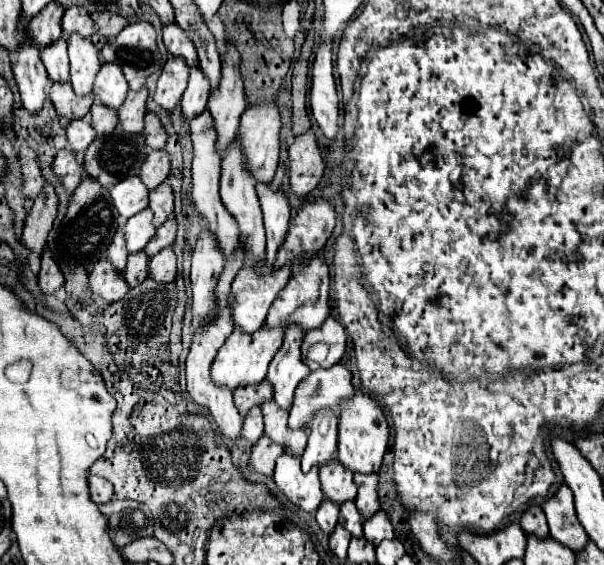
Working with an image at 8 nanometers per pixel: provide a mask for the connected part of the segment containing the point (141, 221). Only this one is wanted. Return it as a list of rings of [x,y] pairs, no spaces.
[[[149,208],[141,210],[139,214],[135,214],[131,220],[127,220],[125,224],[125,240],[127,240],[127,250],[135,252],[135,250],[143,250],[147,246],[147,242],[153,238],[155,234],[155,226],[153,226],[153,212]]]

